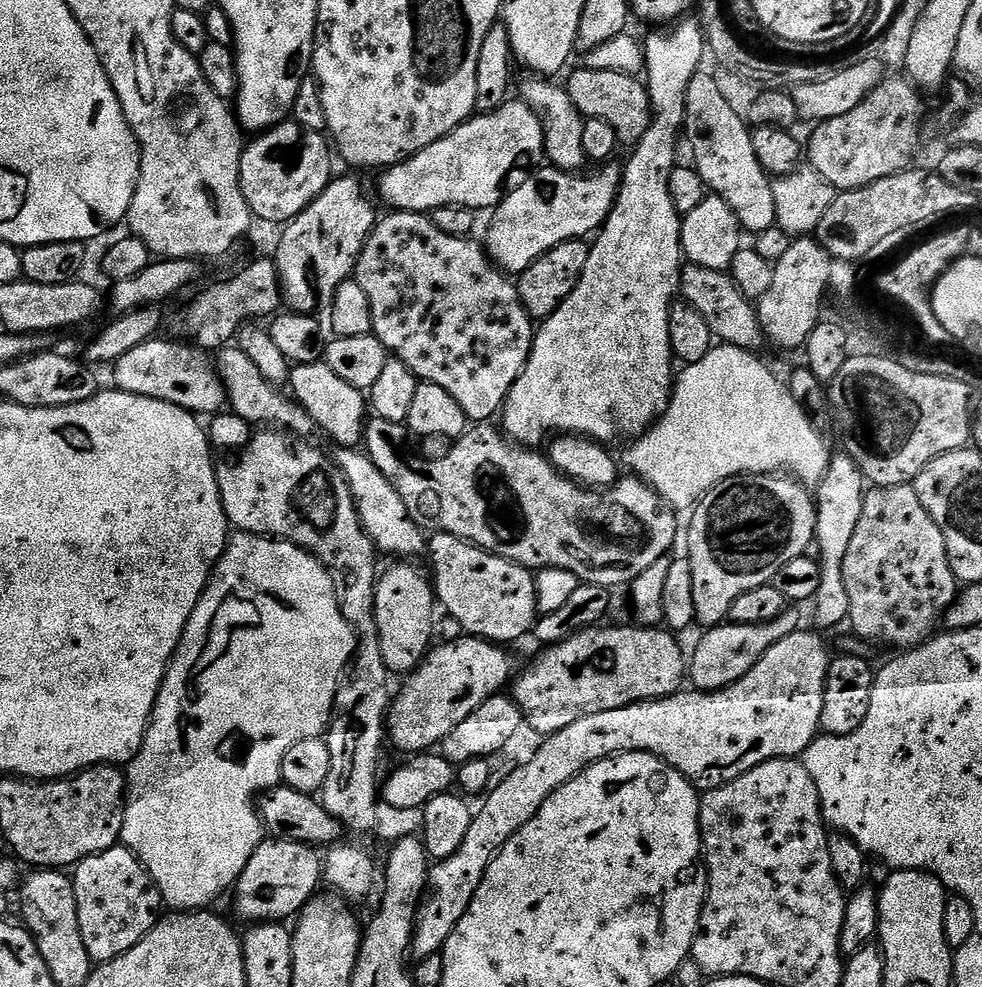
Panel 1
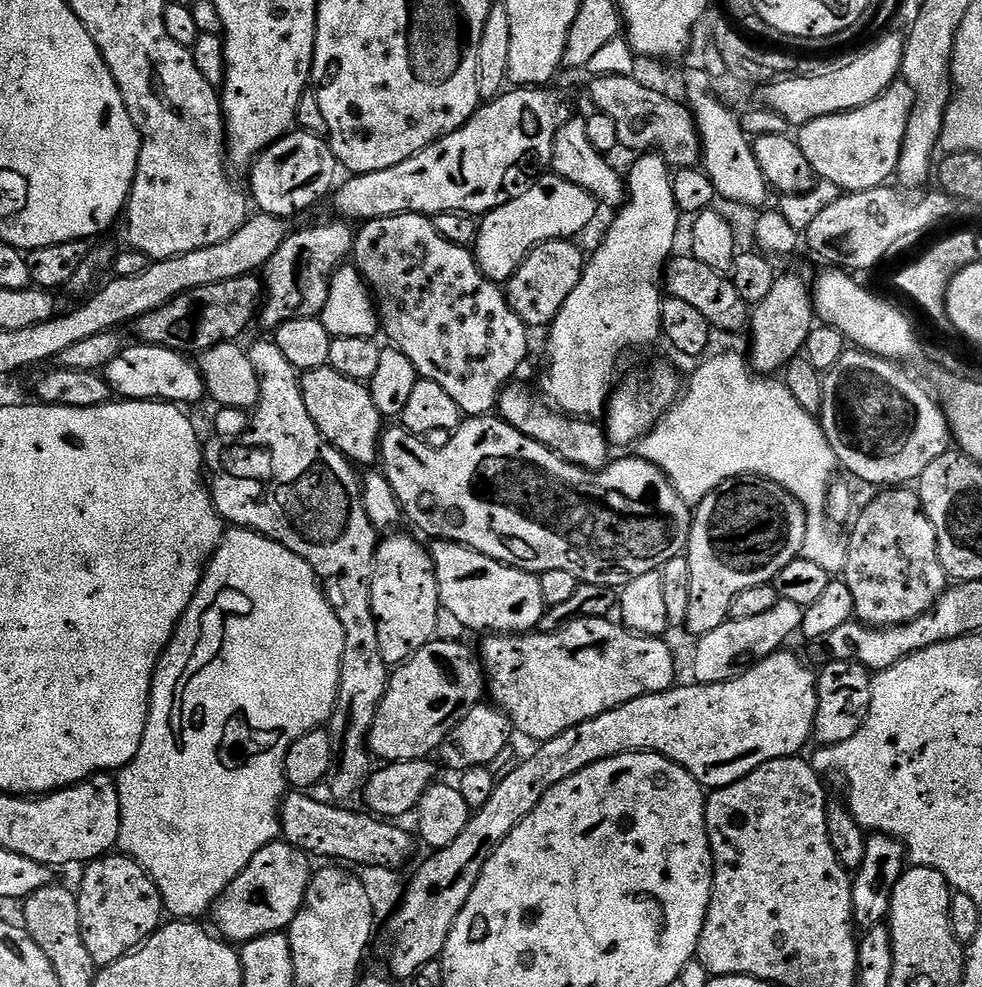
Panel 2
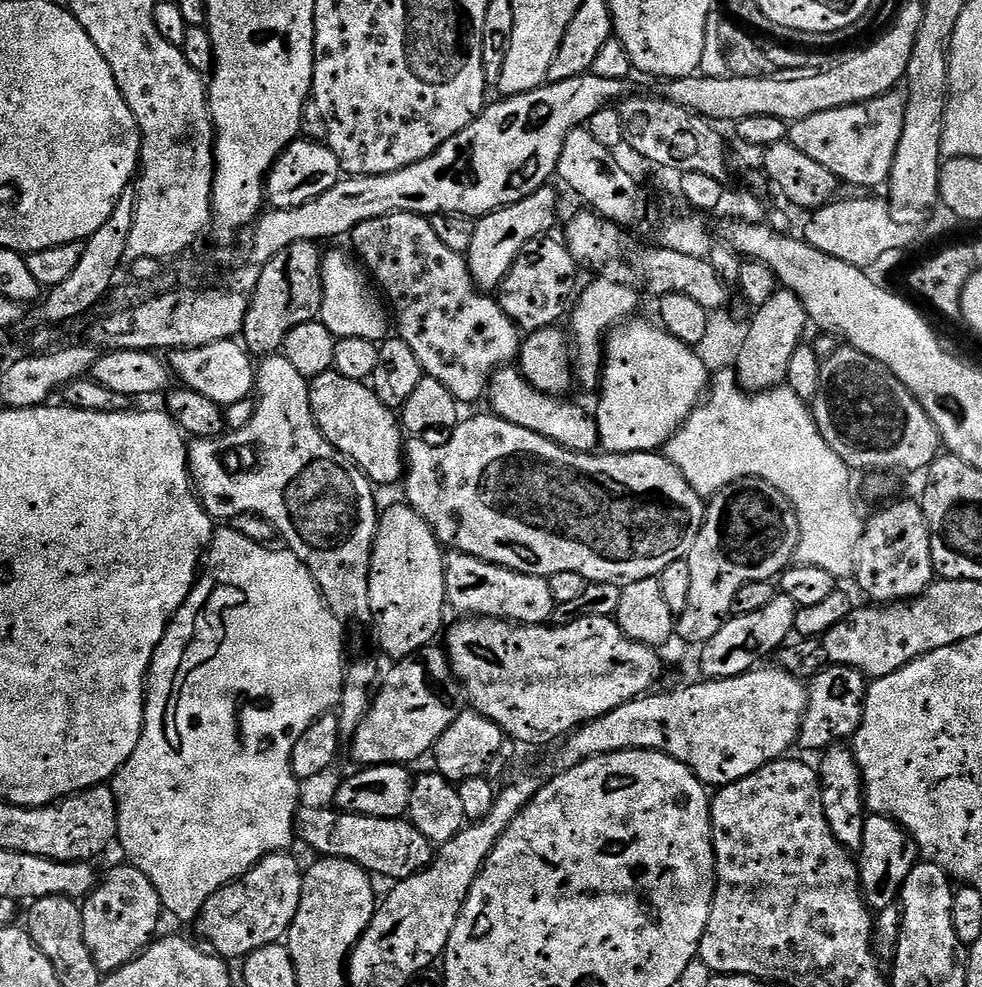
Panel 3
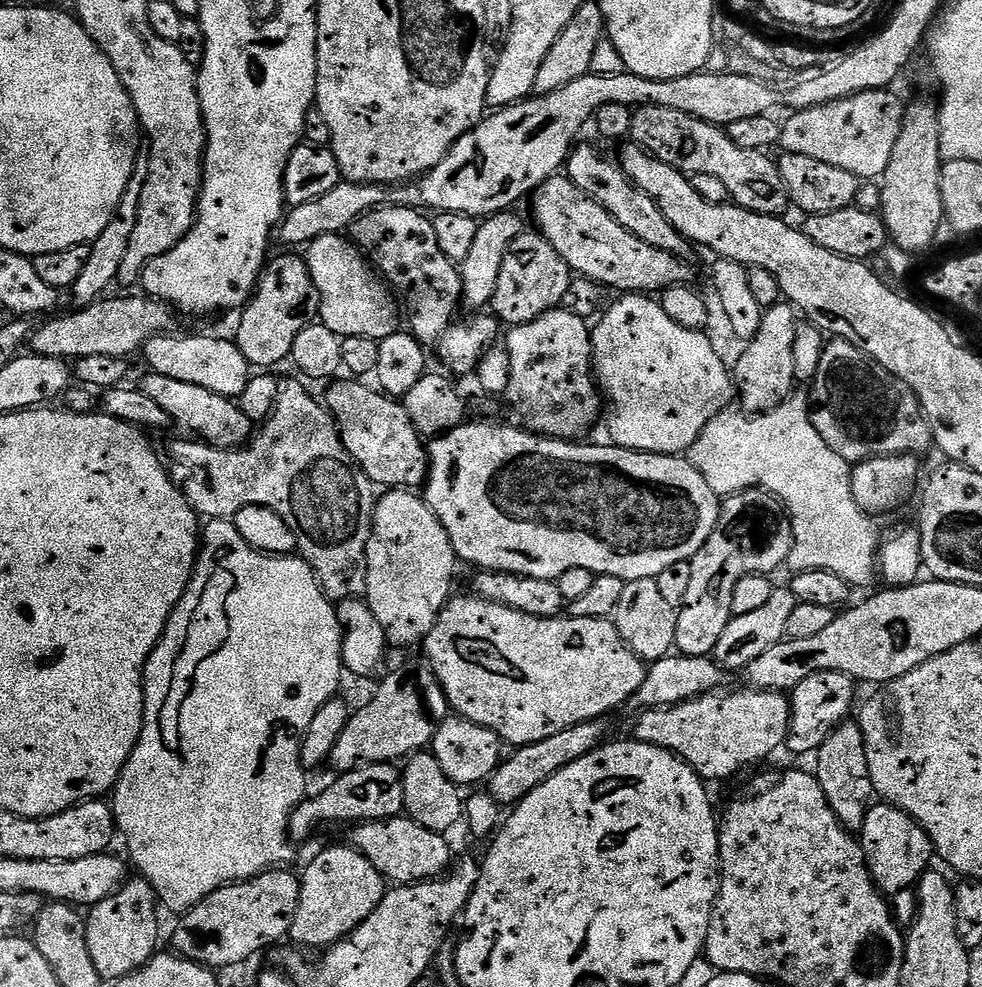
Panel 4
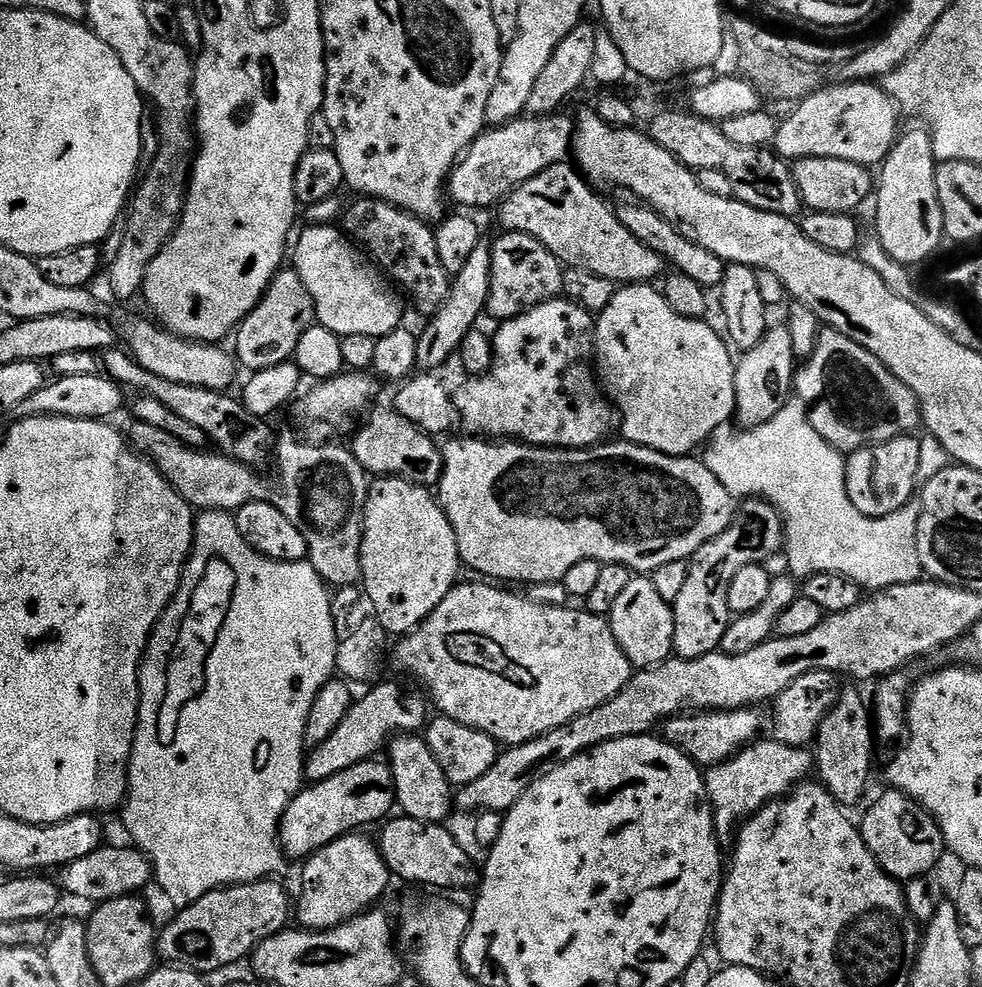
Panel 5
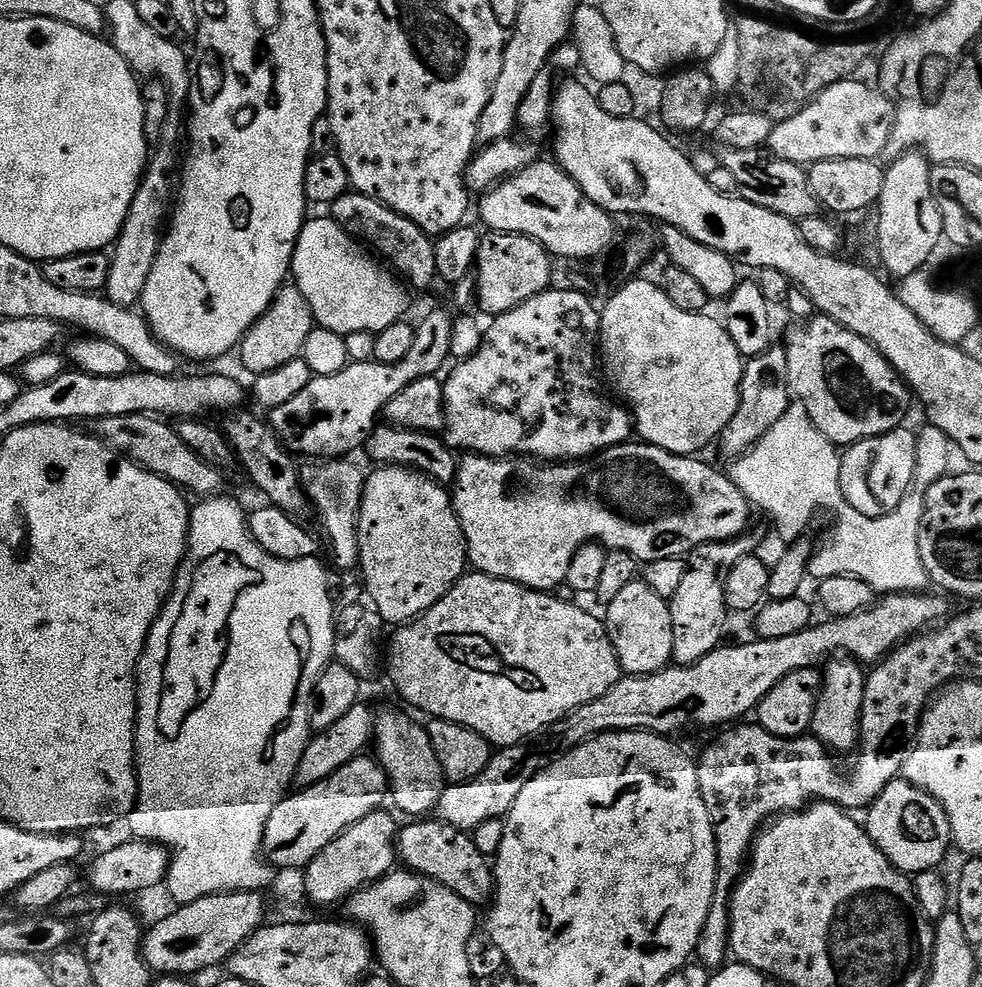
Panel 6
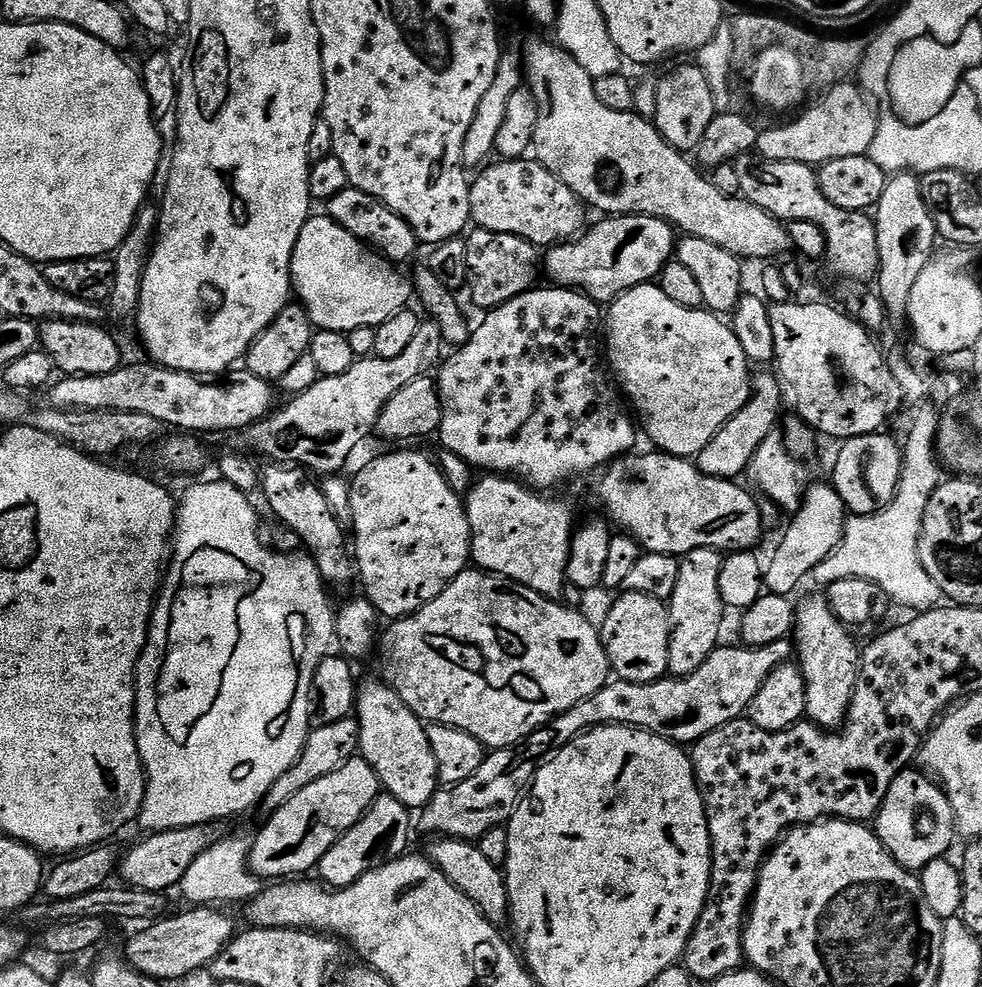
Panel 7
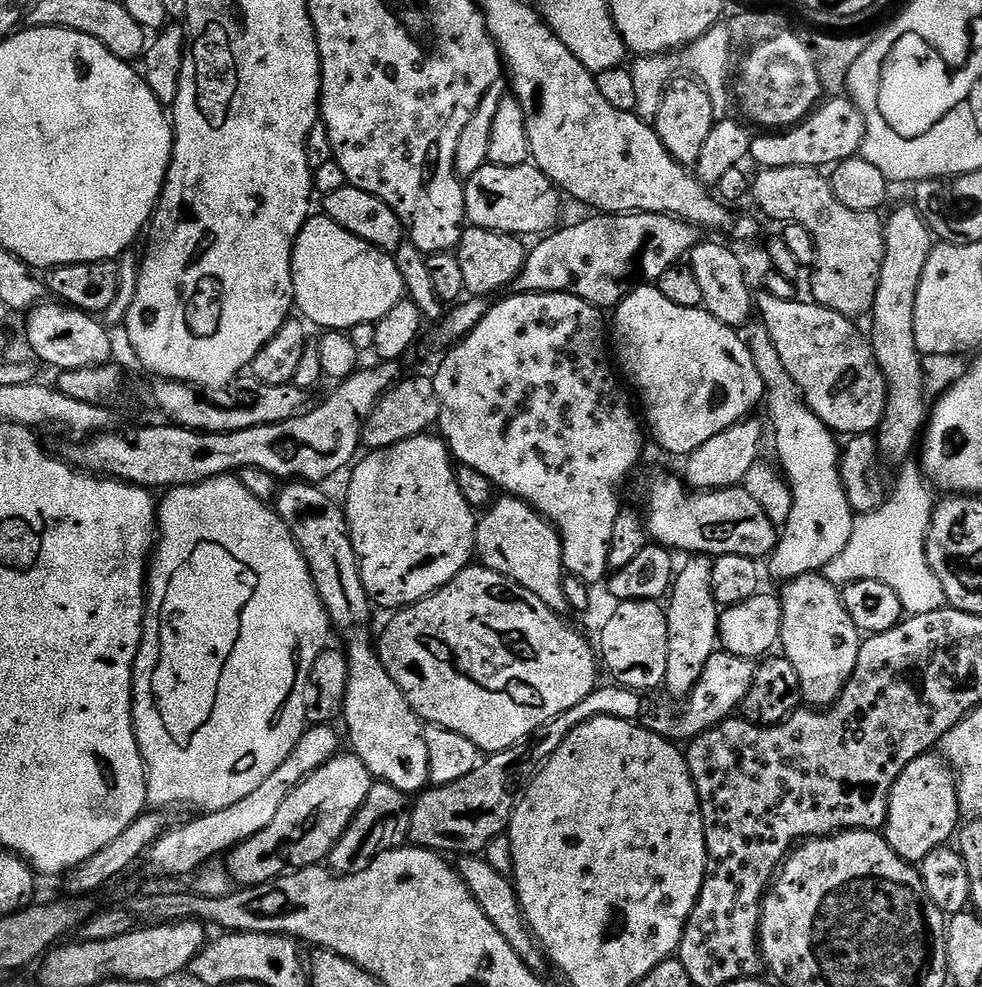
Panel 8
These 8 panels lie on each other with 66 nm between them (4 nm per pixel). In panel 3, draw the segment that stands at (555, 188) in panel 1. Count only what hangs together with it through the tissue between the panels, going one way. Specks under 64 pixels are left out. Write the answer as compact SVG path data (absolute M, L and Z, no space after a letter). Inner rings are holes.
M545 186L518 202L508 204L505 208L496 208L476 220L474 238L470 242L466 259L470 274L482 292L492 294L499 289L510 266L514 266L514 258L518 258L526 242L537 240L540 236L553 231L552 227L555 226L556 220L552 217L552 211L555 208L556 192L552 186Z

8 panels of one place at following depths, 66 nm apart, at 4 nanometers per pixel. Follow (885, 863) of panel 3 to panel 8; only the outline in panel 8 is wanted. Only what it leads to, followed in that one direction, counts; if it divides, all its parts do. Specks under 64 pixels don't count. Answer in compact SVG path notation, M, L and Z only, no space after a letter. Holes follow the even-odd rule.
M925 754L914 758L914 762L910 762L902 774L898 774L898 782L894 782L894 790L890 794L888 820L884 823L882 835L901 858L909 862L924 860L934 850L945 847L951 841L948 840L951 836L953 839L957 835L962 820L957 787L958 781L948 761L940 754Z

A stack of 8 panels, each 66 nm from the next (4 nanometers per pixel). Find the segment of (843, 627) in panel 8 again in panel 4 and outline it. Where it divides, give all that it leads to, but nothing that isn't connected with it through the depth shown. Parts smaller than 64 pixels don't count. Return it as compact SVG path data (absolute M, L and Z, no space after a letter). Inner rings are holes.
M845 722L836 727L822 742L822 746L814 753L816 781L822 786L822 794L826 794L826 802L830 810L838 818L838 822L848 832L859 834L866 822L868 809L874 803L870 766L866 762L866 742L859 723Z

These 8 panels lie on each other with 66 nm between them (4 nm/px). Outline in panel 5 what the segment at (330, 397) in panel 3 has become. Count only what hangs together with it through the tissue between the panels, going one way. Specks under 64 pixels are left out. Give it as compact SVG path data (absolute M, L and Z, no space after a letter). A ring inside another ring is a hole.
M391 407L371 412L367 413L368 421L357 430L356 437L352 444L350 443L350 450L364 471L376 478L396 476L399 480L408 480L411 484L423 484L429 490L435 489L444 469L441 445Z

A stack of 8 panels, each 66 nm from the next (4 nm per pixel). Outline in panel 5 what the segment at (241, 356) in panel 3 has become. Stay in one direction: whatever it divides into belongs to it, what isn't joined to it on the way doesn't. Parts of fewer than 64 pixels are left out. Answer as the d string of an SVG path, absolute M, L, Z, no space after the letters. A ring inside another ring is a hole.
M128 316L118 324L118 336L123 347L130 353L132 359L138 362L138 366L142 366L142 370L158 374L158 378L166 378L166 382L208 388L211 392L231 389L228 387L236 380L238 364L229 349L227 352L226 349L220 348L224 346L173 336L159 323L148 320L143 320L140 316Z

